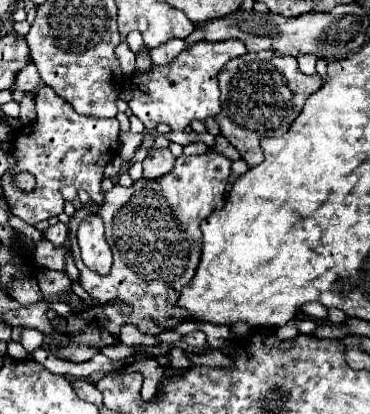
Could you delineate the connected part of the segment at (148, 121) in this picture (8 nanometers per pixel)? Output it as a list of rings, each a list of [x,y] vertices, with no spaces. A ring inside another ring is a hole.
[[[224,40],[224,42],[196,42],[190,48],[182,50],[170,64],[154,66],[146,72],[132,74],[132,98],[128,102],[130,112],[142,120],[146,132],[152,132],[156,124],[164,122],[172,130],[184,130],[192,120],[206,120],[216,118],[220,114],[220,88],[216,74],[222,66],[246,54],[246,48],[238,40]]]

